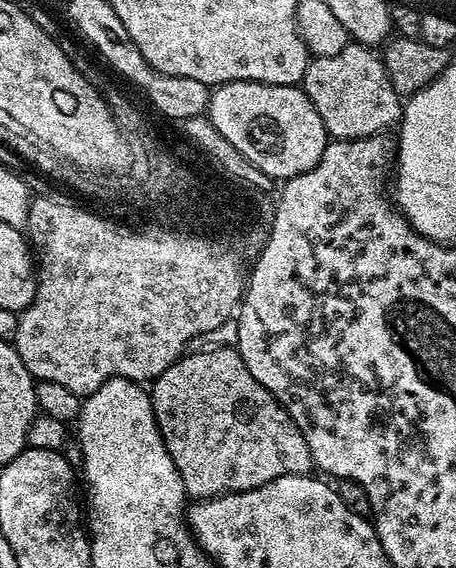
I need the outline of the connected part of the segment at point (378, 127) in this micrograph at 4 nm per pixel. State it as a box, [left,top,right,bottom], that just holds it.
[301,43,404,139]

